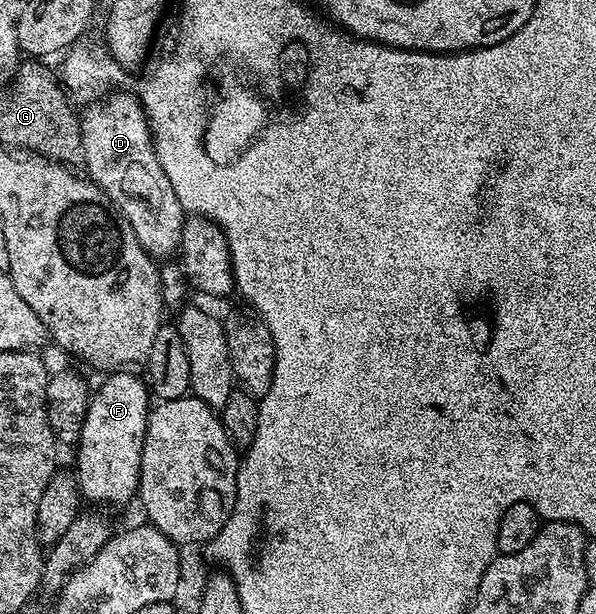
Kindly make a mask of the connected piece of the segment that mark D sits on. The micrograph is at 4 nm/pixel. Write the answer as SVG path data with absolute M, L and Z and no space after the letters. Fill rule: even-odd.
M128 93L111 94L112 102L109 105L100 105L104 103L92 103L87 106L88 109L82 113L80 117L80 130L82 131L82 147L84 148L84 164L87 176L93 181L102 192L107 195L108 200L115 212L119 216L126 219L126 223L130 223L130 227L134 227L134 235L138 235L138 243L142 243L142 247L154 259L168 259L173 256L180 248L180 240L182 239L182 227L186 220L186 214L182 203L178 199L178 195L174 195L174 187L170 187L170 179L166 179L166 171L162 171L162 163L158 163L158 155L156 154L156 146L152 143L152 129L148 126L148 117L144 113L144 106L140 104L139 96Z

